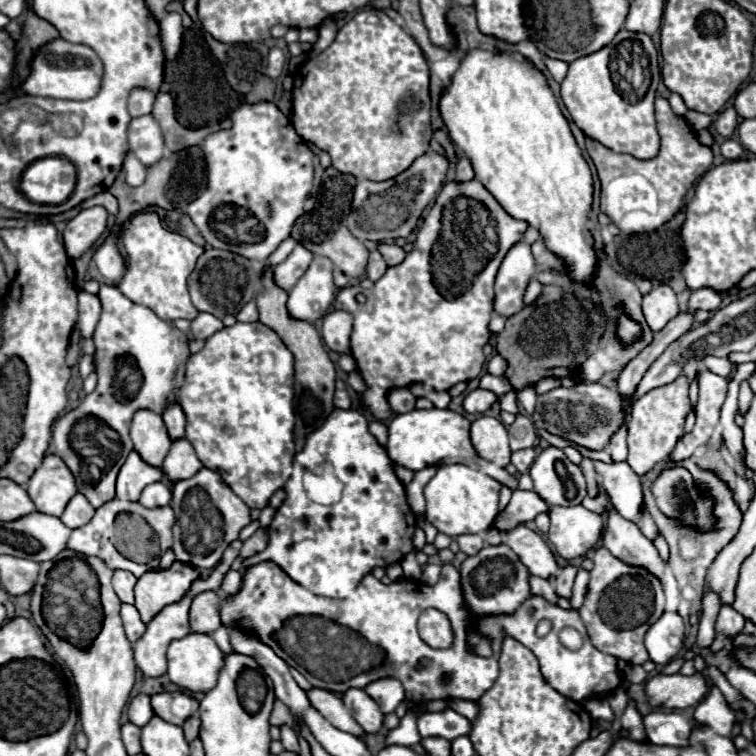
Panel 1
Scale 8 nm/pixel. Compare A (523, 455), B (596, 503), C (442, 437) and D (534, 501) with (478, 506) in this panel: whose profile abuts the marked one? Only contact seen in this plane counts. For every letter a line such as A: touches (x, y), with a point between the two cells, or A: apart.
A: apart
B: apart
C: touches (475, 469)
D: touches (494, 518)

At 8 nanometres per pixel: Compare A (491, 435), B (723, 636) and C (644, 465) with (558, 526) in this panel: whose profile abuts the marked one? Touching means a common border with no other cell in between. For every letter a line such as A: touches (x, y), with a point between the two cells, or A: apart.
A: apart
B: apart
C: apart

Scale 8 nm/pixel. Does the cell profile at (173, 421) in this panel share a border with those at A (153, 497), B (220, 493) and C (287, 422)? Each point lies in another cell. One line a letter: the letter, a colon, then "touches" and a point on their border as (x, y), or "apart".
A: apart
B: apart
C: touches (184, 418)

